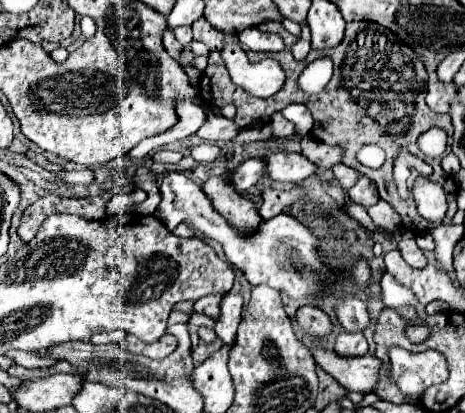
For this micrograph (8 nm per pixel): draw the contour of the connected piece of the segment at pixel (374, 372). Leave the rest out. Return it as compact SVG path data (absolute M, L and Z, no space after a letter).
M313 348L311 354L315 362L349 392L369 394L379 382L381 360L373 354L341 358L335 352L327 352L323 348Z

